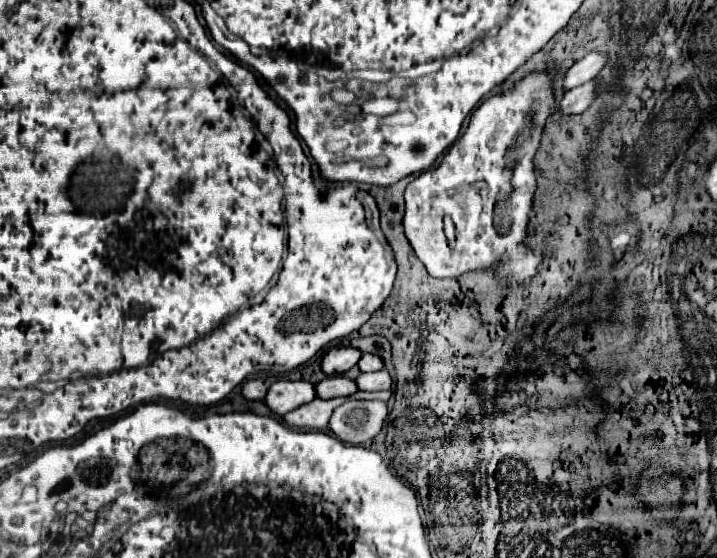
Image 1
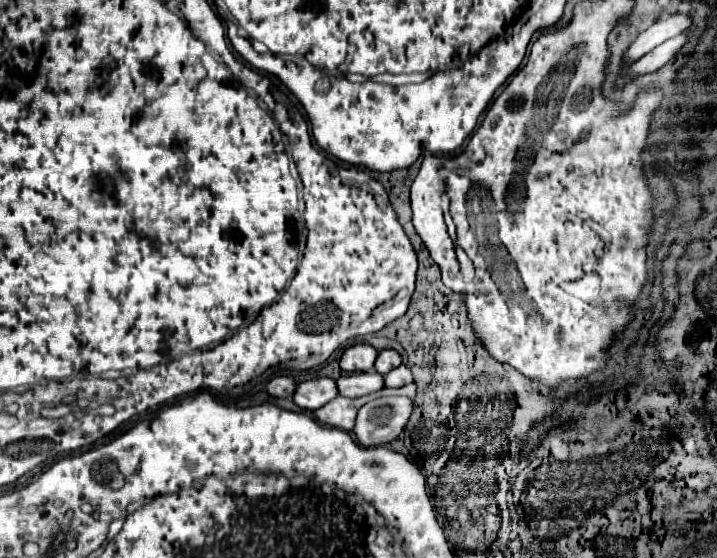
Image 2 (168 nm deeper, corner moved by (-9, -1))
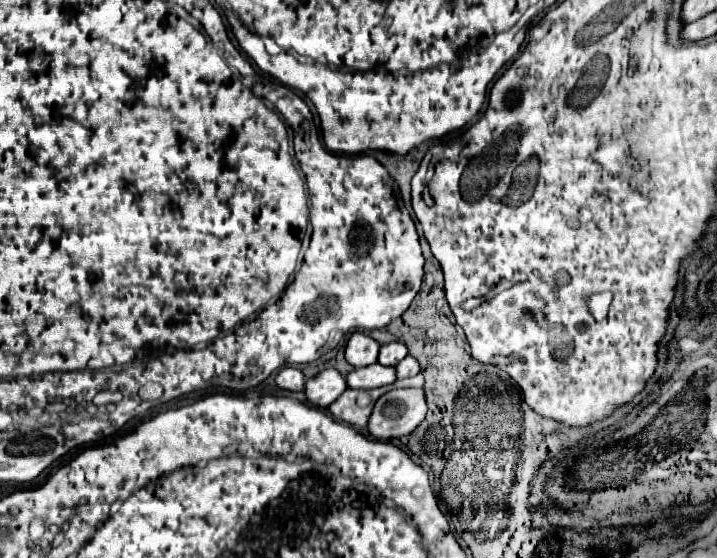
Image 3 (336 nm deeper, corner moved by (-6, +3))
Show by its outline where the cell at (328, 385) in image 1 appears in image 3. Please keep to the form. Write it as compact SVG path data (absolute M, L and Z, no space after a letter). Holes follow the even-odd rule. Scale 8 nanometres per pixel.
M381 364L355 368L353 372L347 374L347 384L349 388L363 388L363 390L379 388L379 386L393 384L397 380L395 372L397 370L393 366L381 366Z

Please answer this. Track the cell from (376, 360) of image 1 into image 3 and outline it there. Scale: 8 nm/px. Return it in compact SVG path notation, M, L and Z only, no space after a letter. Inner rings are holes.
M389 342L381 346L379 362L385 366L397 366L407 356L407 346L403 342Z

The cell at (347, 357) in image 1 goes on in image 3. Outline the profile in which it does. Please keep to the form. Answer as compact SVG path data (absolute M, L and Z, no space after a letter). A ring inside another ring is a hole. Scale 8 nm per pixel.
M355 332L351 336L351 340L347 342L347 350L345 350L345 358L351 366L361 368L361 366L369 366L377 362L379 356L379 342L375 342L371 336L363 334L363 332Z

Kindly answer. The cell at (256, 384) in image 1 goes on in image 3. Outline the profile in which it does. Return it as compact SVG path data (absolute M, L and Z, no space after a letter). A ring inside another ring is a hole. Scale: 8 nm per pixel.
M283 368L277 376L277 386L285 390L293 390L293 392L305 390L305 376L297 368Z

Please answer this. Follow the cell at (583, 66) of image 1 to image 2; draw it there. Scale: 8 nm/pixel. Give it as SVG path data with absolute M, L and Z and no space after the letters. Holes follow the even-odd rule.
M674 14L670 18L658 20L656 24L652 24L648 30L640 32L638 38L624 50L622 54L622 62L630 64L638 58L642 58L644 54L648 54L650 50L654 50L658 44L662 44L668 38L678 36L680 32L684 32L686 28L690 28L690 18L688 14Z

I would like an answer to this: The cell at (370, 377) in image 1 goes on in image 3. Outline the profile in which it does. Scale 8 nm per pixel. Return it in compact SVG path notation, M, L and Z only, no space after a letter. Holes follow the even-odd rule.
M405 356L399 364L397 364L397 378L407 378L407 376L415 376L421 372L419 362L413 356Z

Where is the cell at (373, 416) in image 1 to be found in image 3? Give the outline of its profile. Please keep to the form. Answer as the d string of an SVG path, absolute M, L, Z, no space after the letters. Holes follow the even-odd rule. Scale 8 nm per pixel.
M423 388L391 390L375 404L367 430L377 440L391 440L411 434L427 414Z

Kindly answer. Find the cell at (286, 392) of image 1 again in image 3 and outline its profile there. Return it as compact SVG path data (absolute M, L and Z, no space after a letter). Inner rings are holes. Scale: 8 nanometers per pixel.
M329 368L329 370L323 370L321 374L309 378L305 388L307 388L305 394L311 404L315 404L319 408L327 408L347 390L347 382L335 368Z

